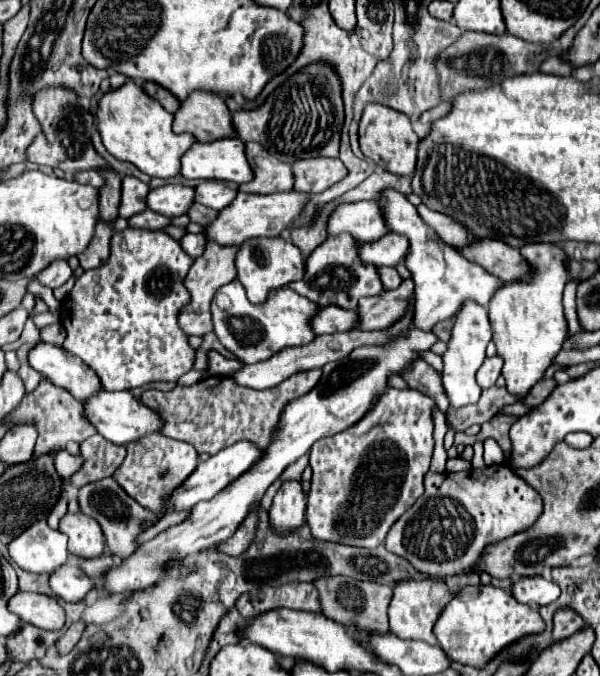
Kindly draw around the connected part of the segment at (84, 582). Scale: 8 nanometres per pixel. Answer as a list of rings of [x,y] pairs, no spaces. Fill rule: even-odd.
[[[65,563],[61,569],[57,569],[51,575],[51,589],[53,589],[53,593],[57,597],[65,599],[65,601],[71,601],[71,603],[83,601],[85,595],[93,587],[95,587],[93,581],[75,563]]]

